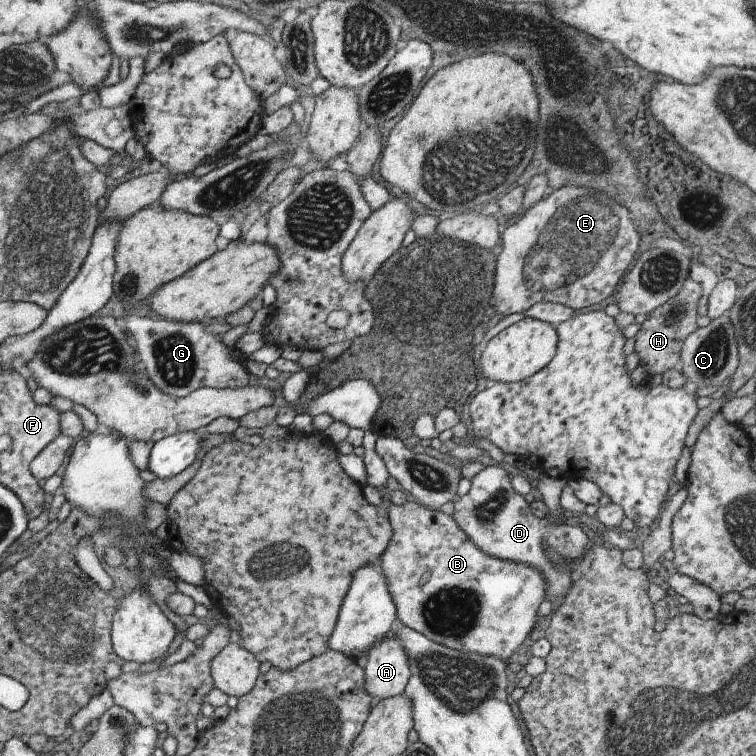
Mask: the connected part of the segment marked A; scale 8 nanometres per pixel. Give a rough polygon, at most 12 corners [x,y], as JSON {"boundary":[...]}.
{"boundary":[[393,632],[369,650],[363,689],[384,701],[405,692],[409,660]]}

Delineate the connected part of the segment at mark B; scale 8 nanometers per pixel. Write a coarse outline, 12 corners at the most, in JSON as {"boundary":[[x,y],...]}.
{"boundary":[[386,511],[378,566],[402,624],[507,663],[543,575],[452,516]]}

